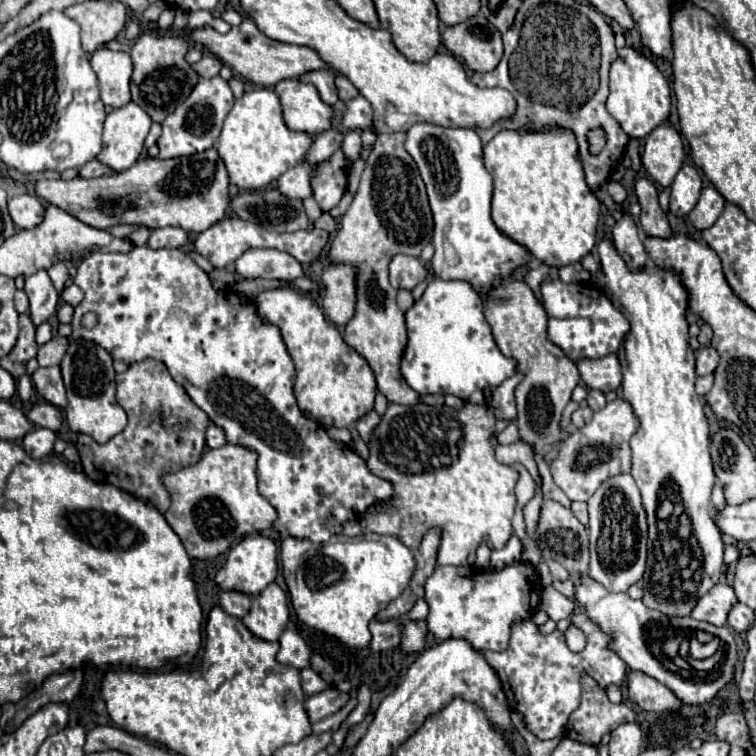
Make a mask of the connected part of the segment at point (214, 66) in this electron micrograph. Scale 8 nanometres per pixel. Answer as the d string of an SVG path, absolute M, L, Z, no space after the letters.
M203 52L203 58L193 64L193 70L203 78L213 78L219 74L221 66L223 66L221 60L217 60L215 56L209 56L209 52Z

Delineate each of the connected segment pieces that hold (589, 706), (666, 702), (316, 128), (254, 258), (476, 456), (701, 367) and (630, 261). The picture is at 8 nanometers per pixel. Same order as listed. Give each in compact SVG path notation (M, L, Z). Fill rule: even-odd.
M581 676L583 700L581 706L569 716L565 736L581 744L597 746L601 738L625 722L635 722L635 710L627 704L613 704L605 690L589 676Z
M629 670L627 672L627 692L629 700L637 704L641 710L651 710L651 712L665 712L665 710L677 710L681 702L673 696L669 688L665 688L661 682L655 678Z
M281 80L275 86L275 92L281 100L283 120L289 130L317 136L333 126L333 108L319 98L319 92L313 88L313 84Z
M247 250L235 260L235 272L241 278L295 280L303 276L301 264L281 250Z
M389 402L367 444L367 468L391 482L395 494L385 504L369 508L359 520L361 528L395 536L411 550L419 546L427 530L439 528L439 566L473 566L479 544L495 550L503 548L513 532L511 518L519 472L495 460L493 444L489 442L493 426L493 412L479 404L465 404L457 412L449 406L401 406Z
M703 346L695 352L697 356L697 376L705 376L705 374L713 374L713 370L719 364L719 356L717 350L711 346Z
M625 214L621 220L617 220L617 224L613 228L613 242L615 242L617 252L627 262L629 268L639 270L645 266L647 252L639 238L637 224L633 222L633 218L629 214Z

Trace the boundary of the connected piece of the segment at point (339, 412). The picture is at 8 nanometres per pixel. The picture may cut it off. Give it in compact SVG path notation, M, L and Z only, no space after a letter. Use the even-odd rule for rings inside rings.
M289 286L265 290L253 300L257 314L279 328L289 356L295 364L293 394L301 412L321 426L347 428L373 408L375 376L369 364L351 350L337 328L325 320L317 304Z

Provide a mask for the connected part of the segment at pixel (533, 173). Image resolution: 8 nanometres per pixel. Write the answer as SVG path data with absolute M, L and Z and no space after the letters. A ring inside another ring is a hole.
M563 128L547 134L501 130L485 144L483 156L495 184L491 218L501 234L553 268L575 264L591 252L601 206L585 184L577 160L577 140L571 132Z

